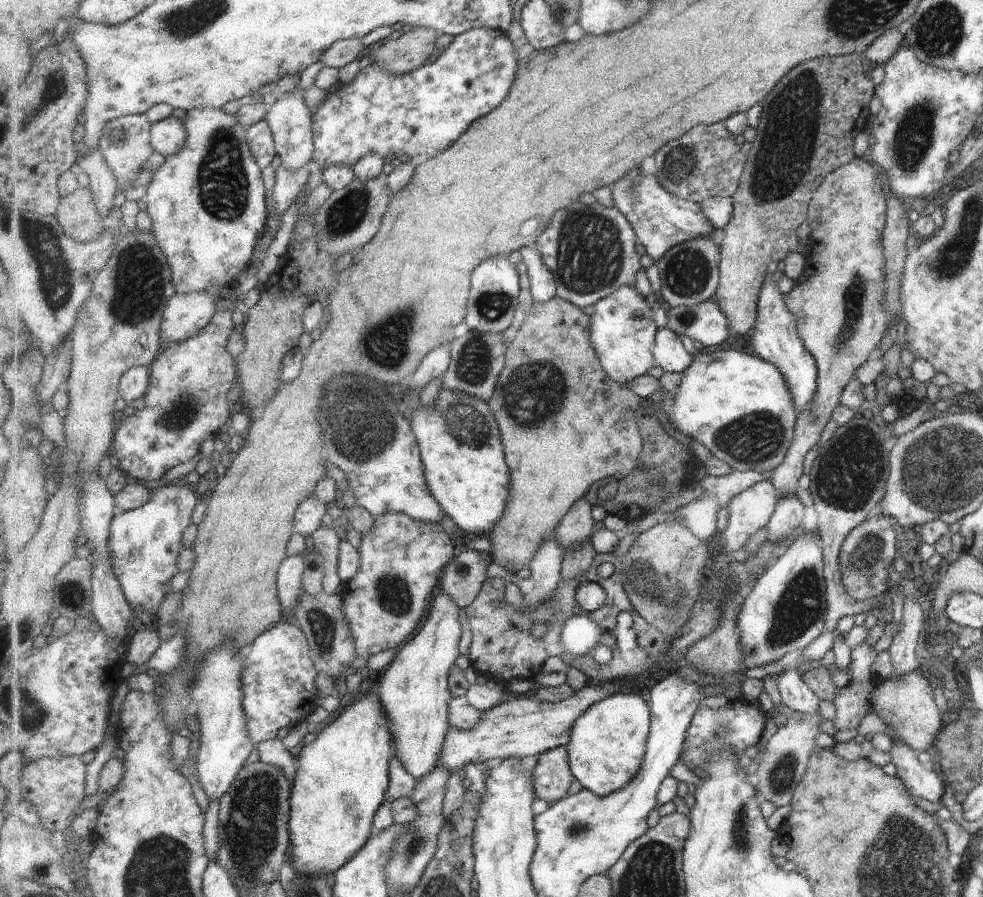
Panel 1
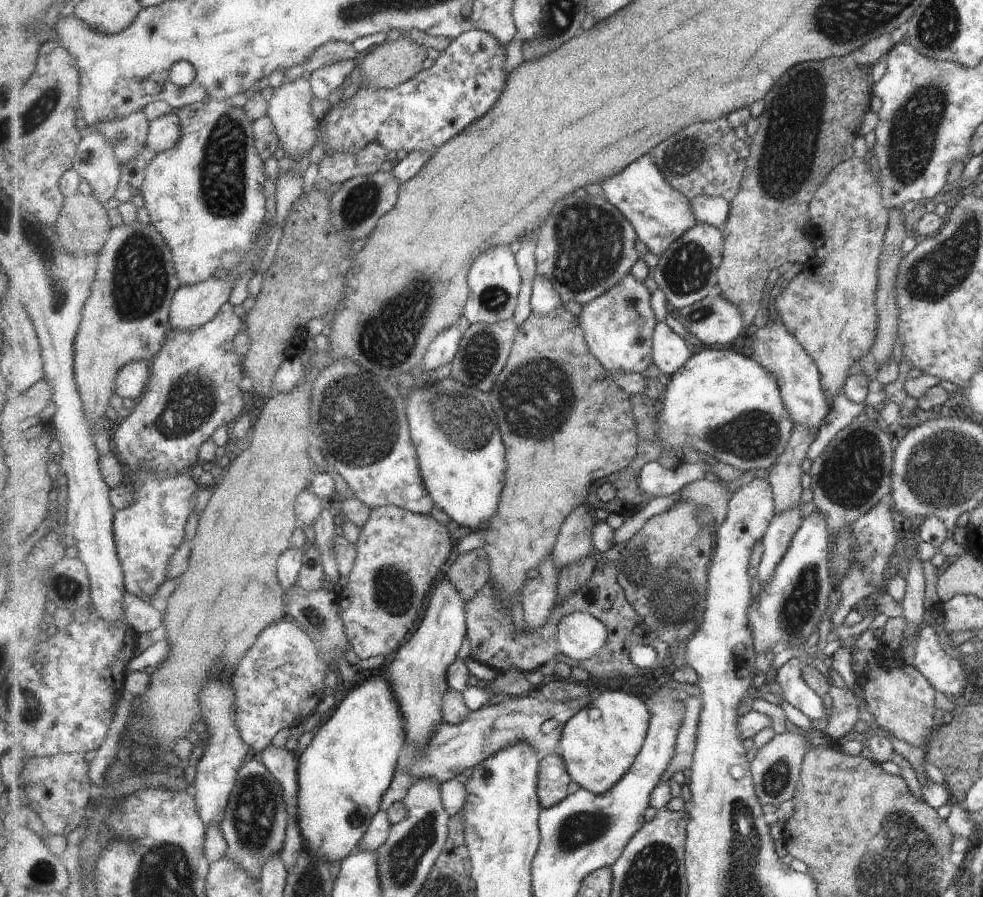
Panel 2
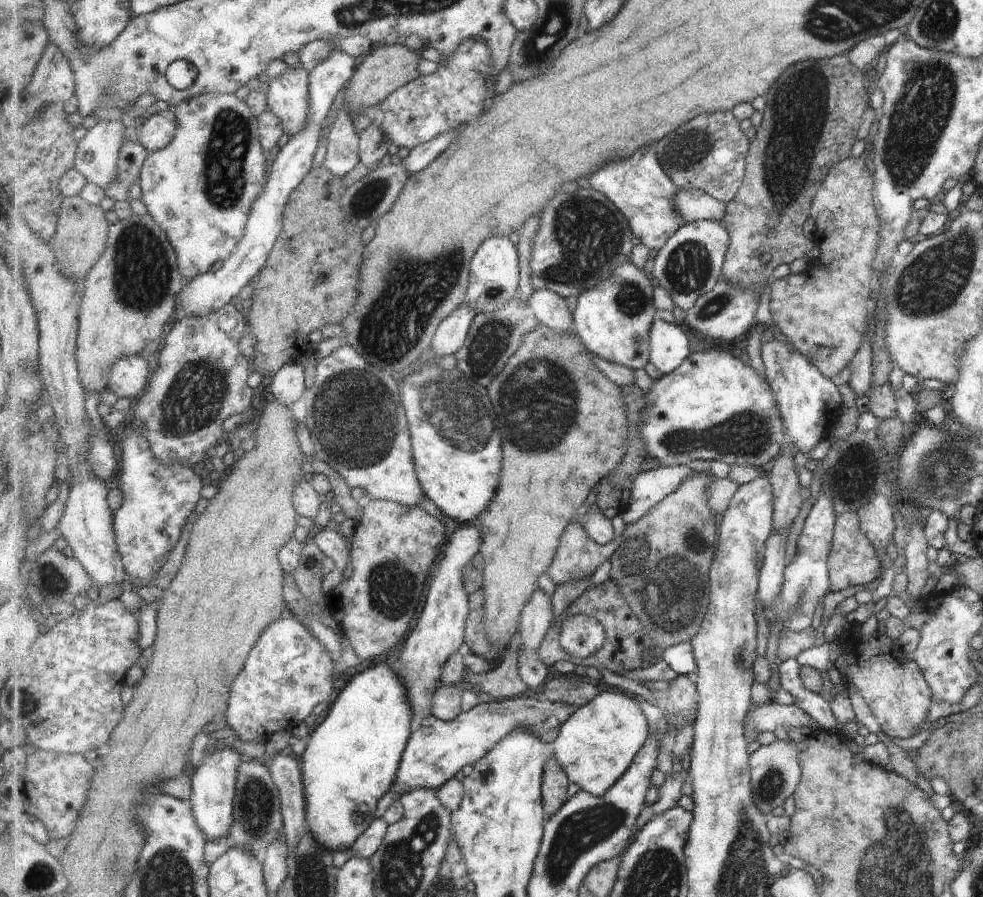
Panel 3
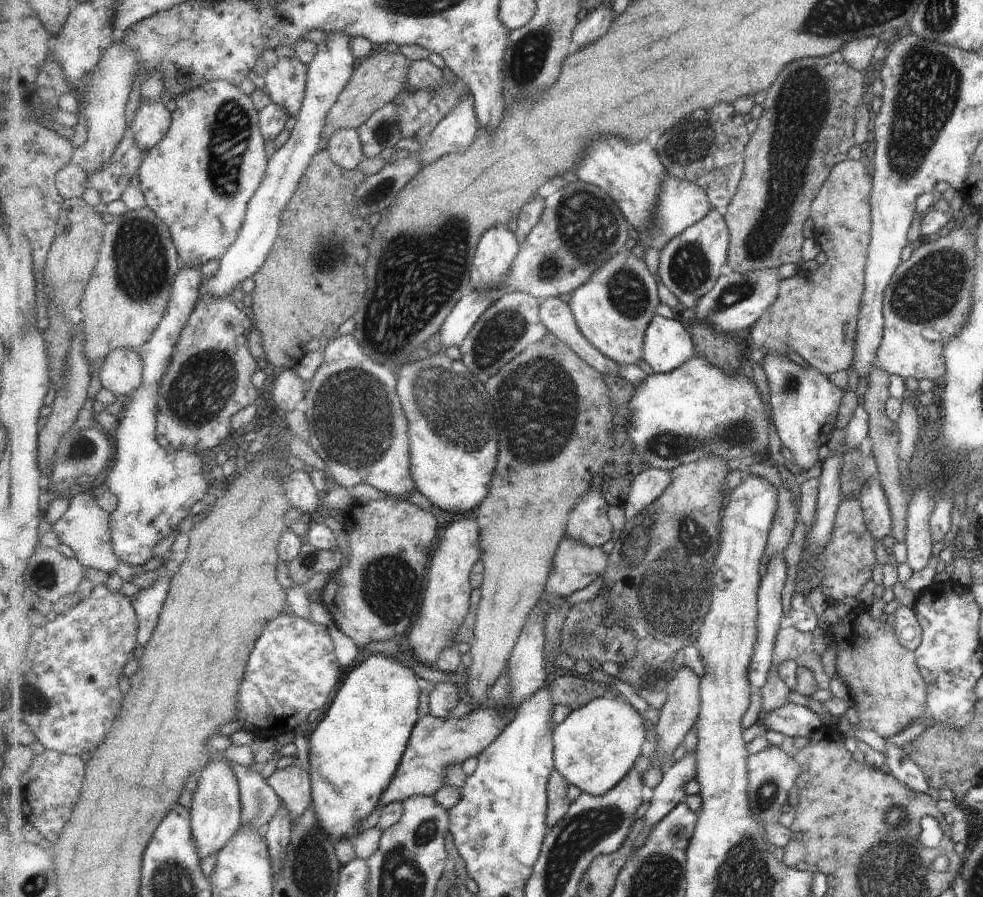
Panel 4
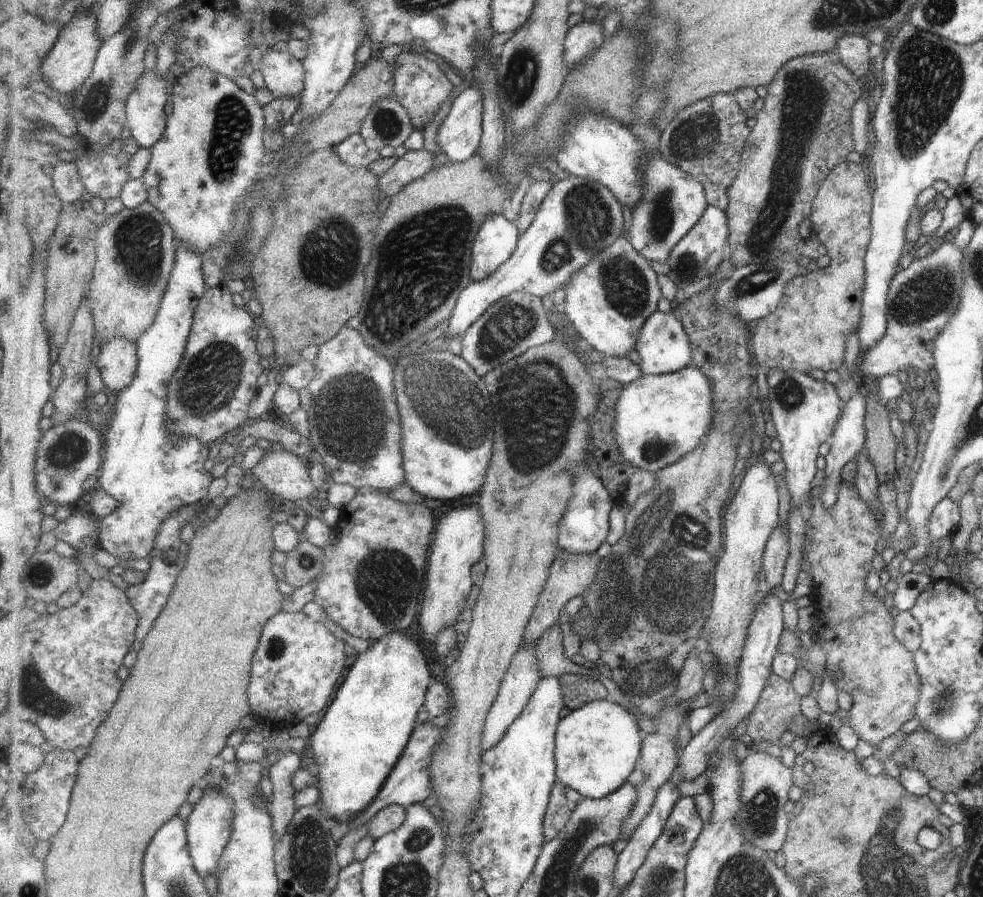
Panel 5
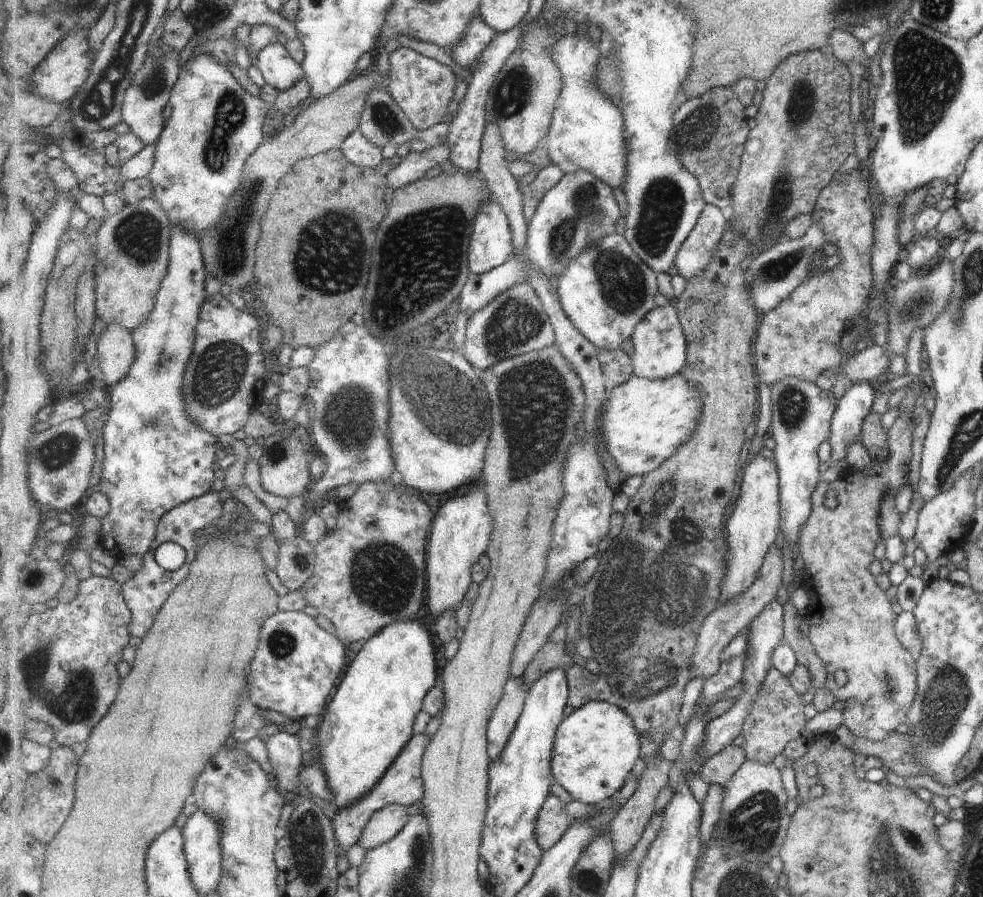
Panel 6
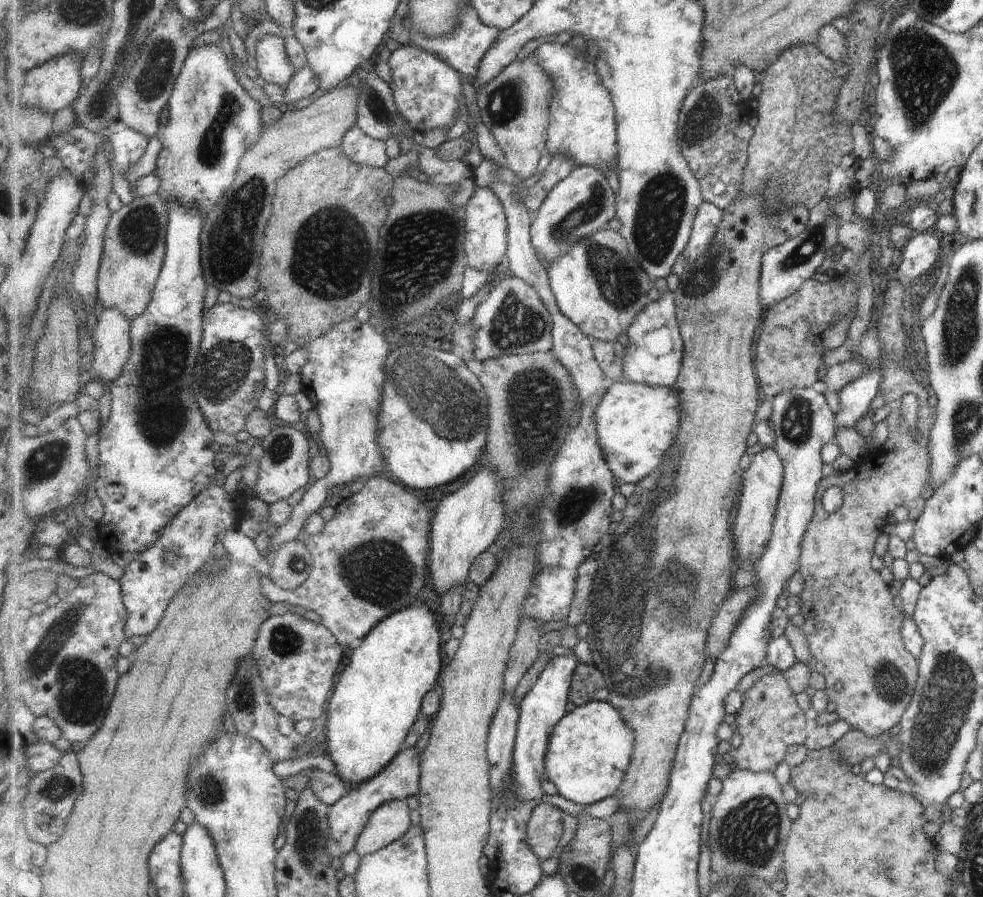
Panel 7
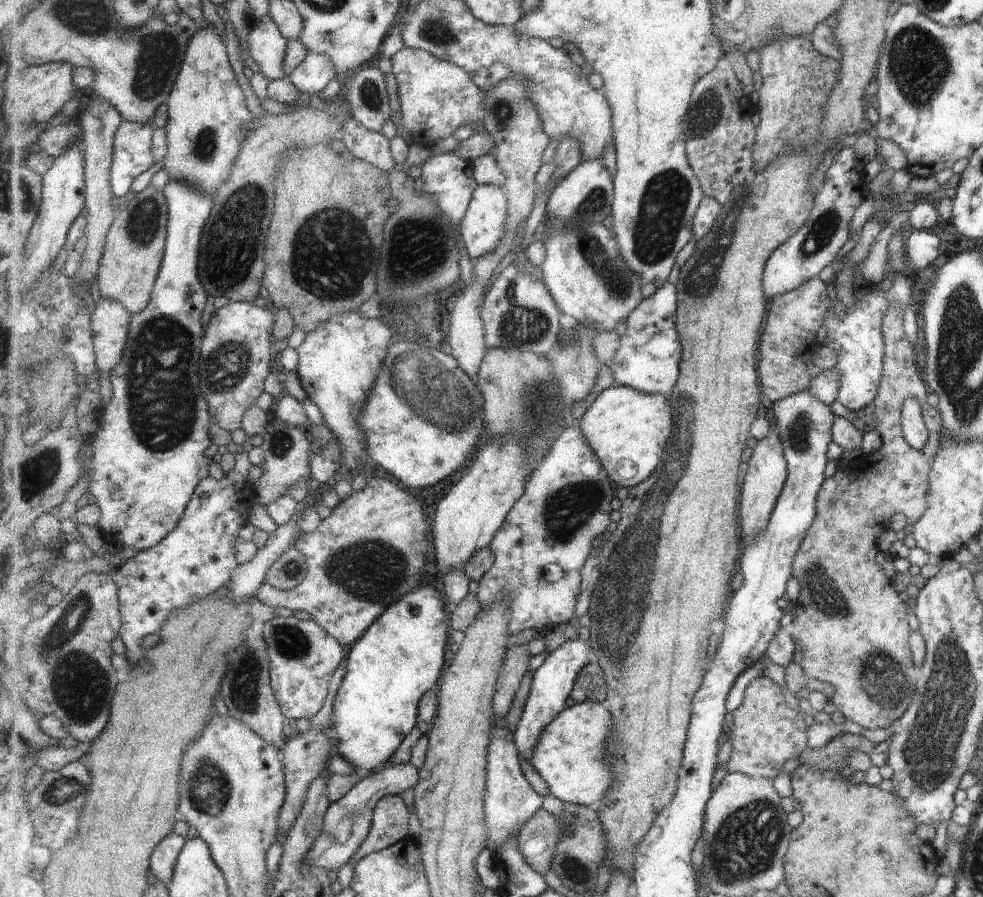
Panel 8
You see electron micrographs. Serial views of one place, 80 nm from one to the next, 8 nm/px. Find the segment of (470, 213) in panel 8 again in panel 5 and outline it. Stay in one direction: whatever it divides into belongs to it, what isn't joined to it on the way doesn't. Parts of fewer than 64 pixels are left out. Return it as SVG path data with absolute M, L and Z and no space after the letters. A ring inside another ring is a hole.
M504 214L488 216L474 242L473 282L489 278L504 265L515 254L520 235L517 225Z

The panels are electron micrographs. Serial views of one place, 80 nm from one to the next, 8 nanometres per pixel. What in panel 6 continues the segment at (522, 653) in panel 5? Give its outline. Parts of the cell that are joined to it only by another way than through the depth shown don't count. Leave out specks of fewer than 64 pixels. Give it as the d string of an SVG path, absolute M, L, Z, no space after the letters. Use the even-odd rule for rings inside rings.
M509 677L504 688L504 695L493 712L488 726L488 753L490 760L499 760L501 752L509 746L509 740L519 724L523 714L527 694L530 693L529 684L525 684L523 677Z

